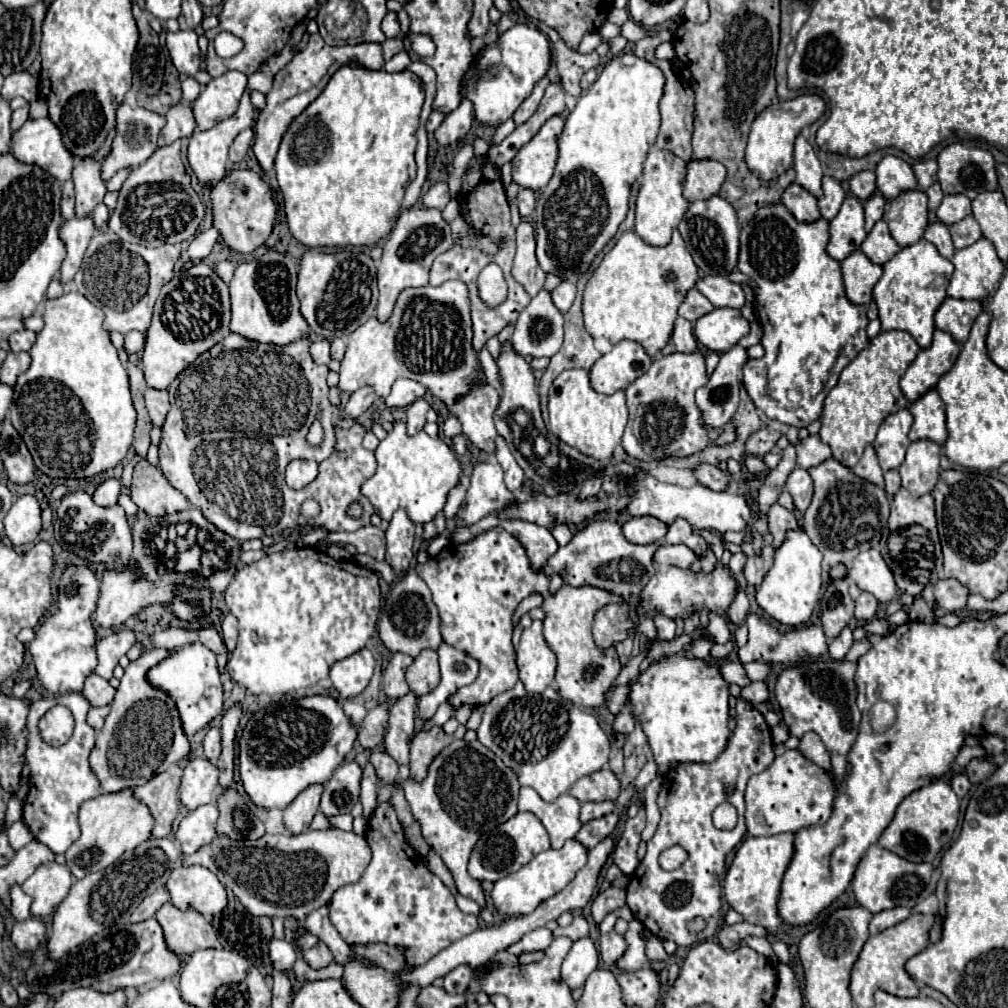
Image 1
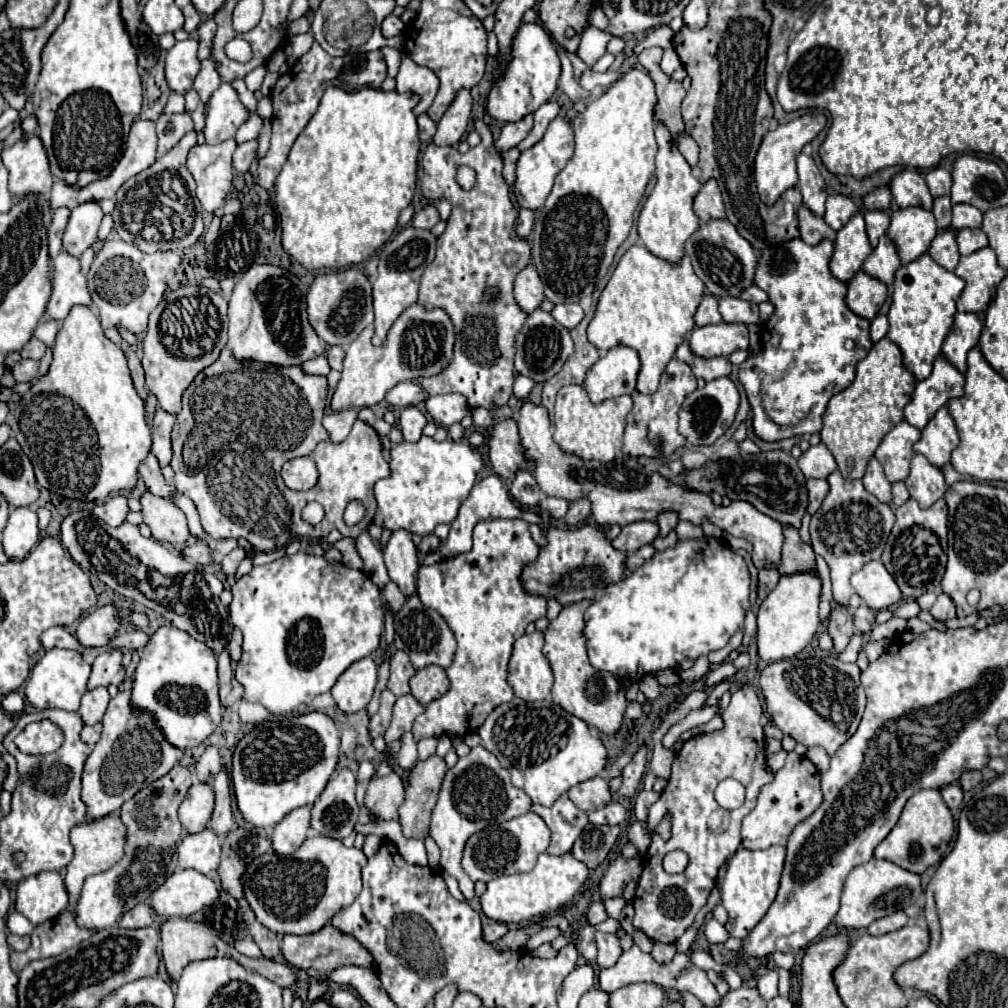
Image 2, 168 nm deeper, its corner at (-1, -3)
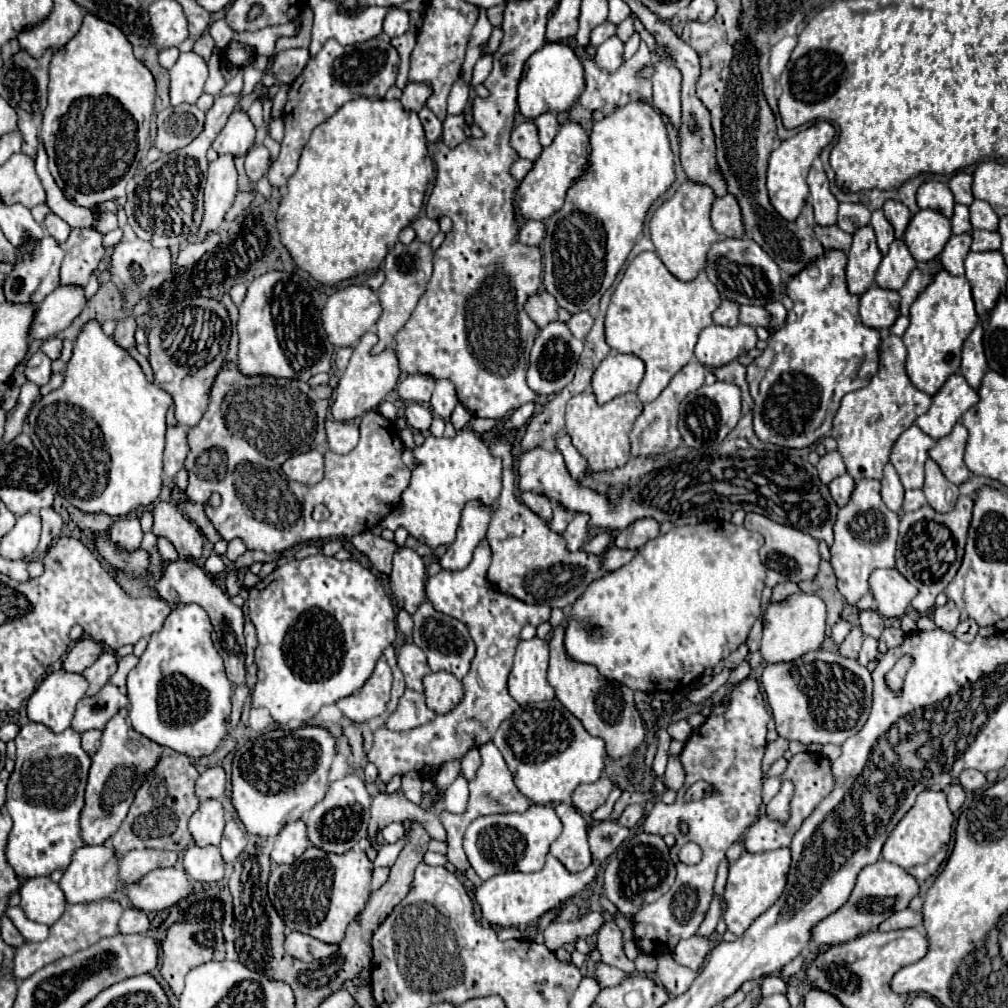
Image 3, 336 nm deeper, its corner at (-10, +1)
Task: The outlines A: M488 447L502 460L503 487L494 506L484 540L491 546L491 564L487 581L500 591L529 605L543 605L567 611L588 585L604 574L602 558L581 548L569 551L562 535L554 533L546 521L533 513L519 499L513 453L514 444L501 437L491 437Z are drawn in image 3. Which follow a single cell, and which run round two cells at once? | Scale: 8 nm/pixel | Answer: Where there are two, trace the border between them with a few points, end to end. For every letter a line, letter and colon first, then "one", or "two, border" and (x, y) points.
A: one

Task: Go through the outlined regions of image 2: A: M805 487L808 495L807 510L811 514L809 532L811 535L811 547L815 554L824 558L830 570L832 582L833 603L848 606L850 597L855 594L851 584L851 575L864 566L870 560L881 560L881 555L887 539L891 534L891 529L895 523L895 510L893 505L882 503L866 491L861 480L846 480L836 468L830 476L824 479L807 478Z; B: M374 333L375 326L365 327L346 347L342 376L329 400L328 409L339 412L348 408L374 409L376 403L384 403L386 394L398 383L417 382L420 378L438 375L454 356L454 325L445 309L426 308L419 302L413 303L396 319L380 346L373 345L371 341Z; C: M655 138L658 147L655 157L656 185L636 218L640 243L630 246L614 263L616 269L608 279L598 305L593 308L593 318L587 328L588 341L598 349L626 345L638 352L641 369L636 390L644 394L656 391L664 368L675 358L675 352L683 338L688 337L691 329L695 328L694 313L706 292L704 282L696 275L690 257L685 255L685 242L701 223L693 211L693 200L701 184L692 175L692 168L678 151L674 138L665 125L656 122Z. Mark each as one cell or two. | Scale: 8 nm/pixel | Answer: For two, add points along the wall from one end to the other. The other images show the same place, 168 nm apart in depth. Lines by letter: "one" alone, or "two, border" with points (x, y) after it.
A: two, border (825, 480), (828, 486), (826, 494), (819, 507), (811, 514)
B: one
C: two, border (640, 243), (657, 256), (672, 262), (676, 262), (684, 255)

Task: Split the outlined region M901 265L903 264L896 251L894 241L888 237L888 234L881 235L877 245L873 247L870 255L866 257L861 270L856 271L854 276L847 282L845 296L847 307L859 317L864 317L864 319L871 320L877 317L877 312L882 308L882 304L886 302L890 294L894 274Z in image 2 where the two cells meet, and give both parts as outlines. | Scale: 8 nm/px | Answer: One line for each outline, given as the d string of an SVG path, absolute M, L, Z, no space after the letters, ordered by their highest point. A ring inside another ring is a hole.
M888 234L881 235L878 243L873 247L870 255L862 264L861 270L864 270L871 277L876 277L887 286L892 286L896 270L903 265L901 263L894 241L888 237Z
M858 270L847 282L845 302L859 317L874 319L890 294L890 287L864 270Z

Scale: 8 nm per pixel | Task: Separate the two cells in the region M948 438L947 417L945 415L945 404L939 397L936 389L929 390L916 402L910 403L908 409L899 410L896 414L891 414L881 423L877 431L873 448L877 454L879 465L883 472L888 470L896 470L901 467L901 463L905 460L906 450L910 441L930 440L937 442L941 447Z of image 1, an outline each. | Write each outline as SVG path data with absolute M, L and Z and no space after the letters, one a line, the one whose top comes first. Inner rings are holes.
M936 389L910 403L908 409L914 418L908 435L910 441L930 440L942 447L948 438L947 417L945 404Z
M903 409L891 414L881 423L872 446L884 473L900 468L905 460L910 444L908 435L913 422L911 411Z

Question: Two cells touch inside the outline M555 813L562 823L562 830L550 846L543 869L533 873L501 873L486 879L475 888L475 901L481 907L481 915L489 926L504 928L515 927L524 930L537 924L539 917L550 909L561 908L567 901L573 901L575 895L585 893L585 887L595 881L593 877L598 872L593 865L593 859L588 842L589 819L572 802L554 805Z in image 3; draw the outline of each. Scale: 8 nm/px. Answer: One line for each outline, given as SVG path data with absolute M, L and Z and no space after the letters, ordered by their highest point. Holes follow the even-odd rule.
M572 802L554 805L555 813L562 823L562 830L550 846L549 854L554 855L569 873L579 873L593 864L588 842L589 819Z
M548 854L543 869L533 873L520 873L514 871L511 873L501 873L486 879L475 888L475 901L481 907L481 915L489 926L504 928L515 927L518 930L524 930L534 924L537 924L539 917L550 909L561 908L567 901L573 901L575 895L585 893L585 887L595 881L593 877L598 872L595 866L591 866L579 871L579 873L569 873L565 866L558 861L554 855Z

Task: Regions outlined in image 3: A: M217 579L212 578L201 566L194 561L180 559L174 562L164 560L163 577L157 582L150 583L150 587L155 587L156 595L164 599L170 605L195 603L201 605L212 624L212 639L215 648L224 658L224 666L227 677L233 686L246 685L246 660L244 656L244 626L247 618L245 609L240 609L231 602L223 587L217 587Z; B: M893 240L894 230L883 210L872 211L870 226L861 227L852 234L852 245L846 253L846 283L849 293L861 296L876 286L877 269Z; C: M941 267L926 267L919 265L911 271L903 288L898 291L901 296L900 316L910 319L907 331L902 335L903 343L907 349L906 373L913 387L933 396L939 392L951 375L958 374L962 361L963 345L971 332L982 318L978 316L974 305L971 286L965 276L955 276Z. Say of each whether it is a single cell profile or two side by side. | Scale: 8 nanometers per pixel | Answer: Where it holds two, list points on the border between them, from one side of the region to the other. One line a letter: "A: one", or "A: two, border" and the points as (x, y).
A: one
B: two, border (870, 225), (875, 236), (876, 247), (882, 255)
C: two, border (940, 272), (931, 279), (931, 282), (910, 305), (908, 317)

